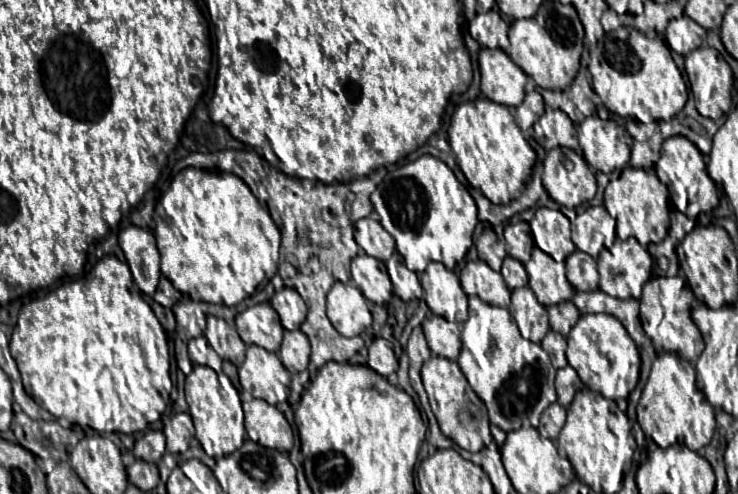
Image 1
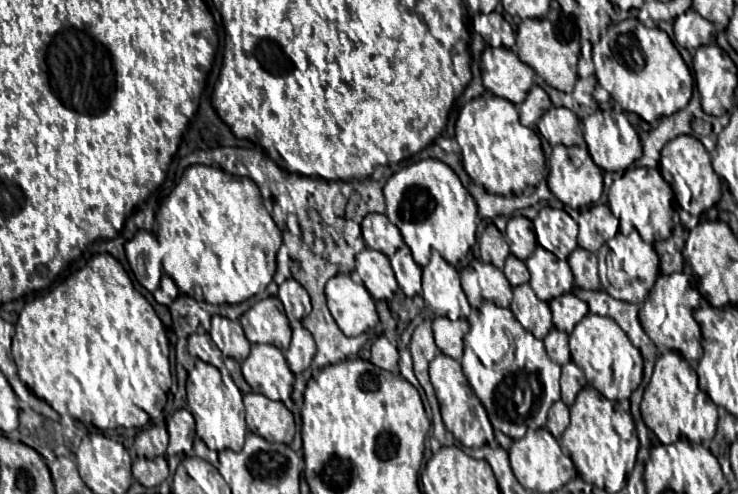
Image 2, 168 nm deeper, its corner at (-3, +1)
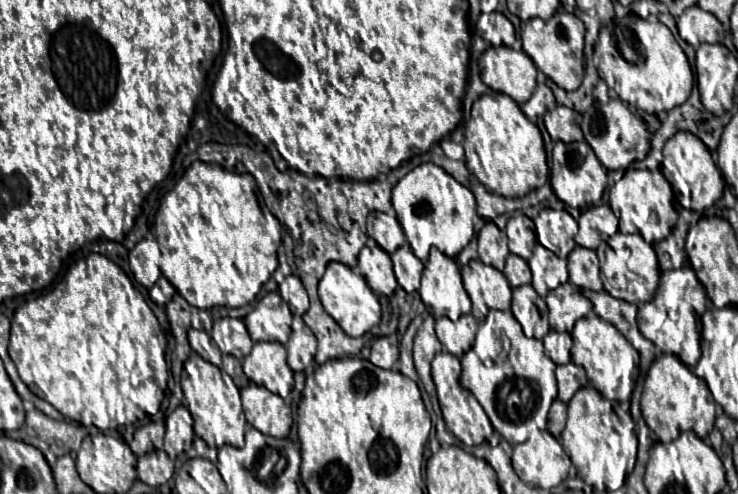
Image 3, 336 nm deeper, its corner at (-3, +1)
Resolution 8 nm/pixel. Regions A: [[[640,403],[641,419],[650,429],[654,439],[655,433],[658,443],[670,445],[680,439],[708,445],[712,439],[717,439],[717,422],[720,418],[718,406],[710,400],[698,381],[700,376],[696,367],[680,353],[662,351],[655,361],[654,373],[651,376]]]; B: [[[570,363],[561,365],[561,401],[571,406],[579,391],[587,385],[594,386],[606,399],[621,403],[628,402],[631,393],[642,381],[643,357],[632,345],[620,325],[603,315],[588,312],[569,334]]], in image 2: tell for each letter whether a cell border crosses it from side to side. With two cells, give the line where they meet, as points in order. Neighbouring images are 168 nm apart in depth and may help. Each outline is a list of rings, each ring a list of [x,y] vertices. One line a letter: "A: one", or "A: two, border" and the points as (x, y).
A: one
B: two, border (571, 361), (581, 370), (588, 384)

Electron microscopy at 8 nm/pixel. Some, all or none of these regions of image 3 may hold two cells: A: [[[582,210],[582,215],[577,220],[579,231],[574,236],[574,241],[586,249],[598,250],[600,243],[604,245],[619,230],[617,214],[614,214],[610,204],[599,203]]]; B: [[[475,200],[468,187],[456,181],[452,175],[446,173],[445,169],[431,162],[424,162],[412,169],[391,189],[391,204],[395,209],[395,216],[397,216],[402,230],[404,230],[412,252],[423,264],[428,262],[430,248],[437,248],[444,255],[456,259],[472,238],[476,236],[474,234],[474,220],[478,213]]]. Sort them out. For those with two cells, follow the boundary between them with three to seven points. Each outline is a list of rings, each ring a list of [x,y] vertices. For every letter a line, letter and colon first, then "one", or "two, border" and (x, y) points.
A: one
B: one

